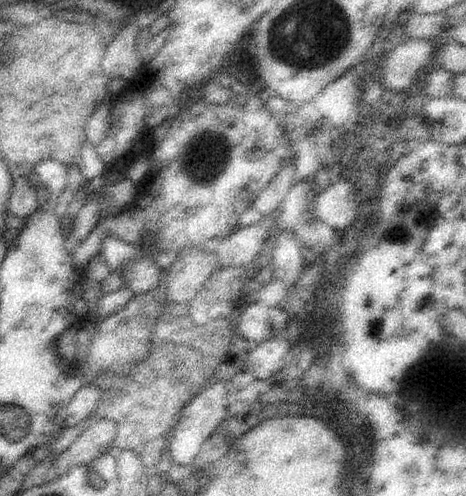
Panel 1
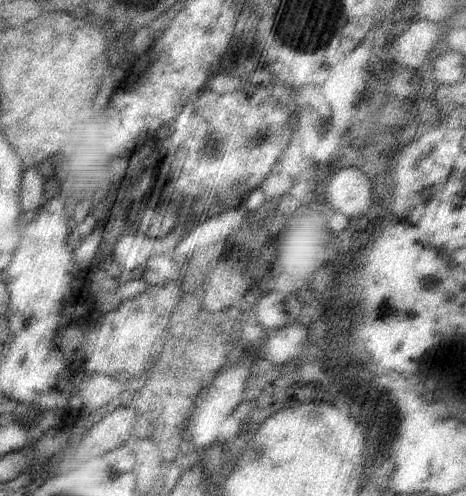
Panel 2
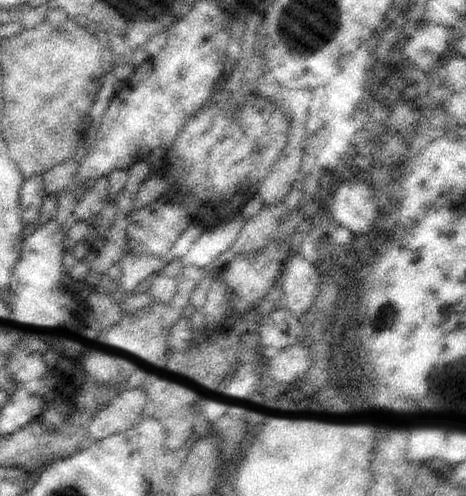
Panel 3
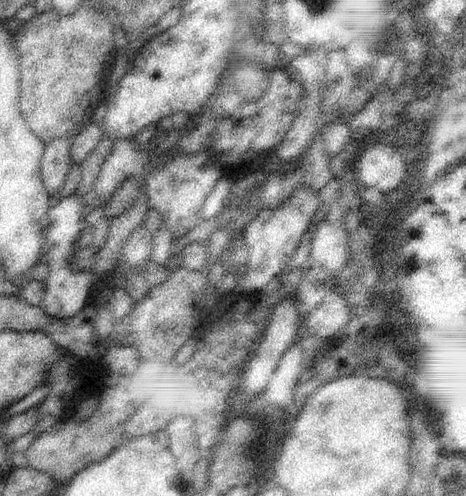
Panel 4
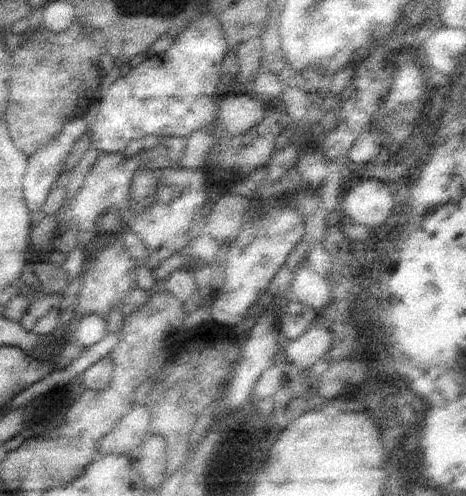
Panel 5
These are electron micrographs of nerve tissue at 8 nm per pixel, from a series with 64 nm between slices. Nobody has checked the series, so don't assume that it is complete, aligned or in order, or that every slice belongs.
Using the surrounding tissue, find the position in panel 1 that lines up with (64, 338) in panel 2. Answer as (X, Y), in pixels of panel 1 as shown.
(54, 345)

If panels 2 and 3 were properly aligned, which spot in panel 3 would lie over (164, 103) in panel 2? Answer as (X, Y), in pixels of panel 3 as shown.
(162, 115)

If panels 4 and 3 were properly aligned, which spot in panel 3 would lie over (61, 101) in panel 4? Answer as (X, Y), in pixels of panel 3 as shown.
(45, 126)

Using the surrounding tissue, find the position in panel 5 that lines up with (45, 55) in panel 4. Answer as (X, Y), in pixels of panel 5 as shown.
(33, 69)

